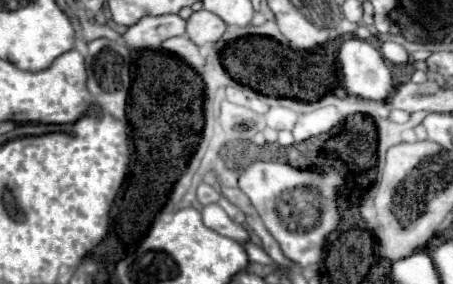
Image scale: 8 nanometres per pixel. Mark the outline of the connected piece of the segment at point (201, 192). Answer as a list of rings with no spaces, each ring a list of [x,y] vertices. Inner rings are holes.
[[[201,183],[199,189],[197,189],[197,197],[203,205],[209,205],[209,203],[217,203],[221,199],[221,193],[215,187],[211,187],[207,183]]]

